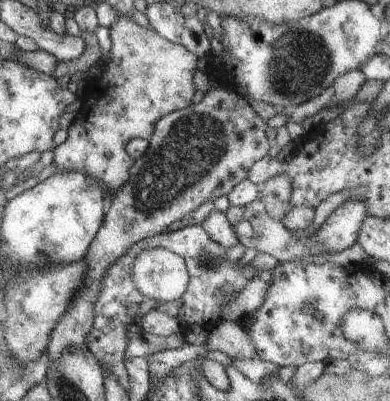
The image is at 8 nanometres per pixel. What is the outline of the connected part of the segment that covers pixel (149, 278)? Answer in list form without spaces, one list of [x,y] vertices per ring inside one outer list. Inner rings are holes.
[[[155,248],[142,251],[132,268],[136,288],[160,303],[179,299],[188,288],[190,277],[186,261],[169,250]]]

